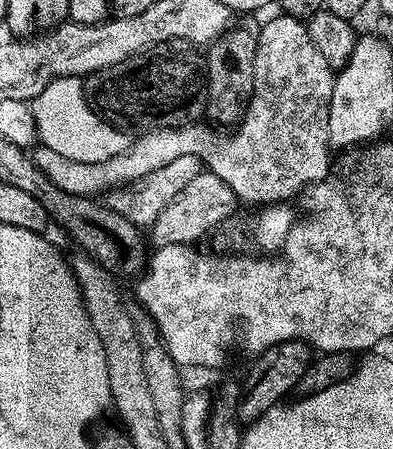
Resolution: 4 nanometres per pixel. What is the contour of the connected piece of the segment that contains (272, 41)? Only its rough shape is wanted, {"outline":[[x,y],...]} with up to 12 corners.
{"outline":[[306,21],[261,25],[241,123],[140,133],[91,164],[37,146],[100,197],[198,156],[238,201],[289,202],[331,167],[329,72]]}

